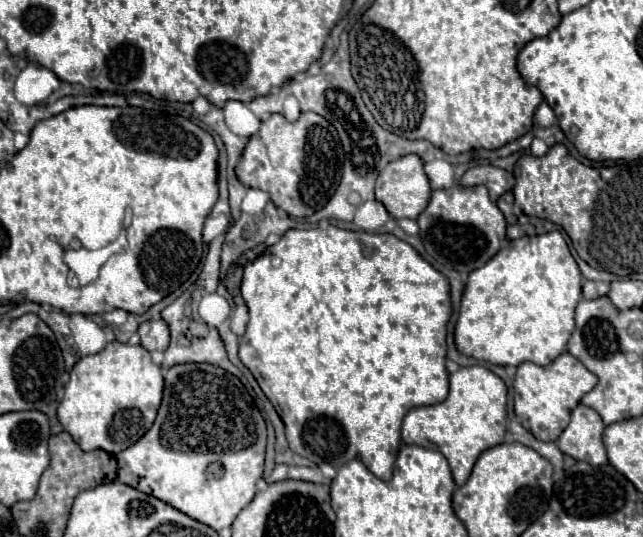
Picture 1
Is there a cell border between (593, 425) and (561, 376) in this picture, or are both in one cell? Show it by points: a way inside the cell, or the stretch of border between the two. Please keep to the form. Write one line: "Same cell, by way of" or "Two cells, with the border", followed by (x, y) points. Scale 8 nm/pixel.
Two cells, with the border (555, 443), (559, 439), (559, 436), (563, 433), (563, 430), (565, 430), (565, 428), (569, 425), (571, 412), (581, 403)

